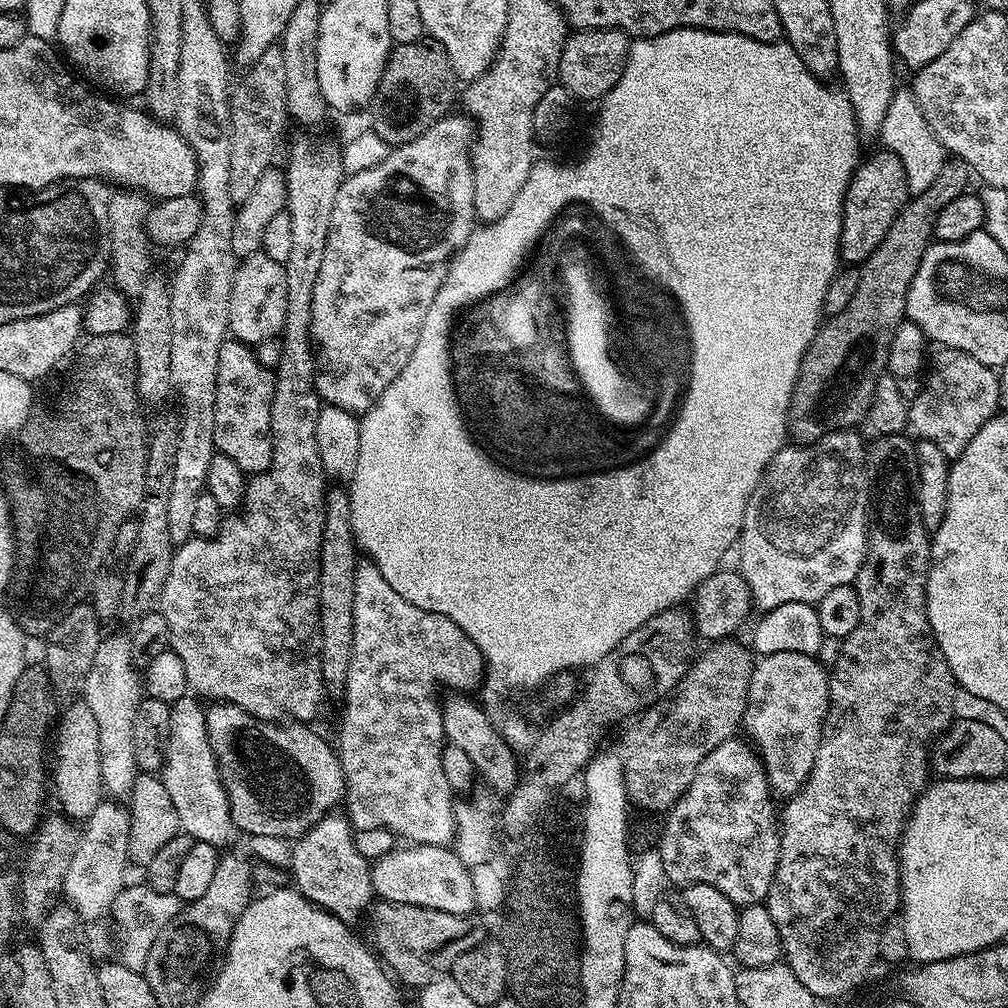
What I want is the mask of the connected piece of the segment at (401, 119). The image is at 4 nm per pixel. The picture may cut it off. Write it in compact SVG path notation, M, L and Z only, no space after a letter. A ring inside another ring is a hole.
M425 38L418 42L395 45L388 53L382 78L370 101L370 130L389 146L399 146L418 138L418 134L430 130L434 122L453 111L452 103L458 100L456 84L458 77L442 42Z

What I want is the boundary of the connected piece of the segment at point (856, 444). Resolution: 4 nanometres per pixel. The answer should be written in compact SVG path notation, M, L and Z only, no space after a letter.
M841 430L838 432L827 432L822 438L812 441L810 444L802 444L799 442L789 443L783 448L779 448L774 454L774 458L766 466L766 470L762 474L762 478L758 482L758 486L754 490L754 494L750 494L750 502L746 502L746 514L742 518L742 530L740 531L740 538L738 541L738 552L740 548L740 565L738 565L738 571L744 576L748 583L748 590L751 596L751 603L760 610L767 610L774 606L786 606L786 602L806 602L810 605L815 605L817 600L822 598L822 594L827 594L829 590L834 590L834 586L846 586L852 584L855 581L858 570L862 566L864 561L864 555L868 553L868 525L870 523L870 473L868 471L868 465L866 463L866 440L863 440L859 436L859 431L856 430Z

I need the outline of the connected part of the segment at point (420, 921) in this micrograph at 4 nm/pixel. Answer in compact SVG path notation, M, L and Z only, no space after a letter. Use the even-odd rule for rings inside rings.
M380 900L371 905L367 919L368 932L372 935L370 944L377 957L401 985L409 984L413 990L423 988L431 980L437 979L438 974L451 969L458 954L478 943L477 937L472 937L472 916L446 914L433 908Z

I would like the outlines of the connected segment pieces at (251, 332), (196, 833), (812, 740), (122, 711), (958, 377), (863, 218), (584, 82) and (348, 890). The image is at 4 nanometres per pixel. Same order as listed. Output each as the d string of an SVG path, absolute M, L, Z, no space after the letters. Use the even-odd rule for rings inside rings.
M261 250L243 257L236 265L234 286L230 286L228 330L243 344L255 346L275 340L283 333L286 322L286 270Z
M198 705L188 708L188 721L173 719L168 735L168 745L164 748L162 779L166 794L174 801L174 810L178 810L178 822L181 829L191 836L193 841L201 840L217 850L224 850L238 837L236 823L230 814L230 802L220 781L220 771L216 765L216 755L208 741L208 731L204 725L204 712Z
M797 652L762 656L752 665L742 728L760 753L768 787L777 797L794 795L808 781L828 713L829 679L825 665L816 656Z
M112 636L101 639L94 654L94 662L84 680L83 703L90 706L94 722L98 722L100 735L100 765L105 793L112 798L127 798L138 775L138 765L134 754L132 731L134 718L142 699L142 680L132 662L132 645L129 637ZM112 795L112 796L111 796Z
M940 348L937 353L931 357L920 393L908 405L908 422L920 440L934 442L942 454L955 458L970 446L970 438L986 426L988 419L997 415L998 375L957 348Z
M879 151L873 156L865 155L857 163L856 173L850 178L844 195L840 258L848 266L859 266L866 258L870 258L873 250L886 238L886 230L894 226L894 218L898 218L910 199L906 170L898 154Z
M585 28L569 35L560 59L559 83L572 93L577 101L599 101L614 87L628 64L630 37L619 28Z
M329 814L292 844L290 873L296 881L294 887L311 904L333 912L345 924L355 925L355 920L369 911L374 900L372 890L372 864L355 849L354 829L347 815Z

